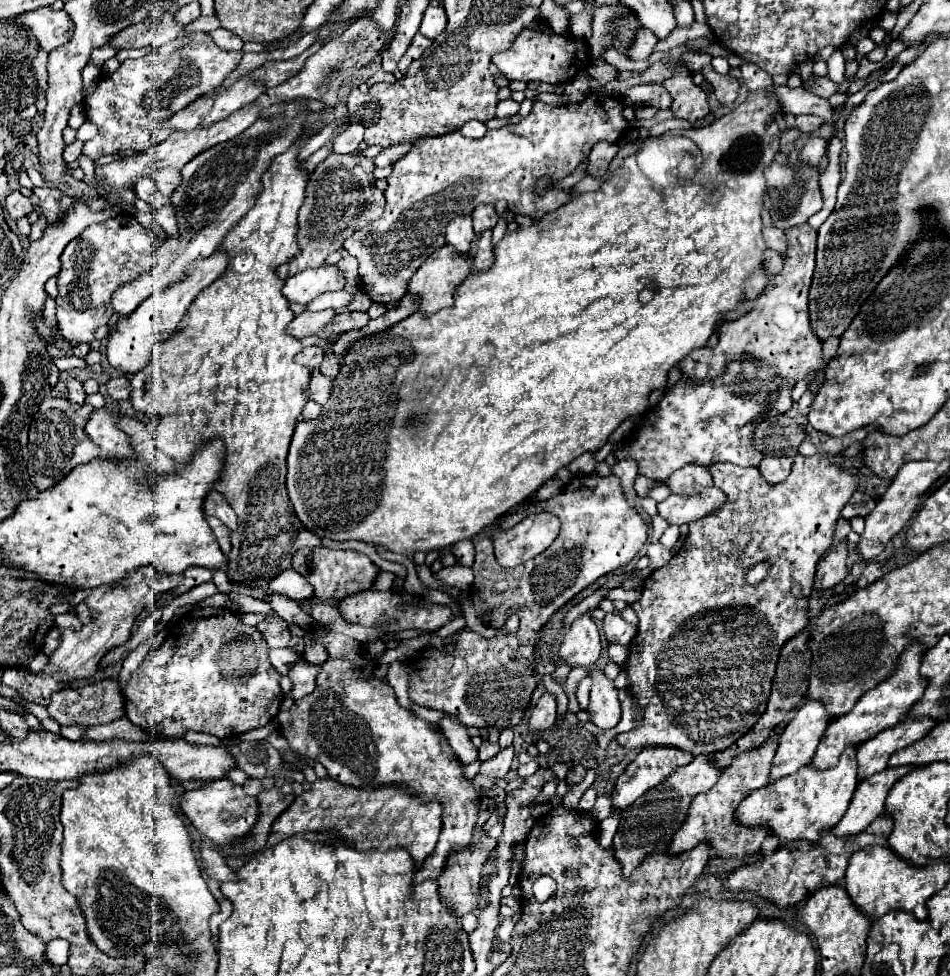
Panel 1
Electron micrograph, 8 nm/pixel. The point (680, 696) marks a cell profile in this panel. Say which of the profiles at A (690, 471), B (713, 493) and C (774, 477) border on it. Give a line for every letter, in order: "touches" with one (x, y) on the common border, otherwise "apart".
A: touches (711, 475)
B: touches (715, 510)
C: touches (777, 482)

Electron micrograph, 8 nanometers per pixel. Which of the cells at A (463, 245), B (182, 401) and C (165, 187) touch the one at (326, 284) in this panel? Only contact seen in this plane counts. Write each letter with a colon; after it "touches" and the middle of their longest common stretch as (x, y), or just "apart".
A: apart
B: touches (284, 294)
C: apart

